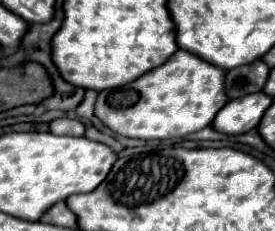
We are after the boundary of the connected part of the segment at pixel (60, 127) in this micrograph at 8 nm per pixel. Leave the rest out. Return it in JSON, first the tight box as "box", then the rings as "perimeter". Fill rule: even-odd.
{"box":[48,119,84,135],"perimeter":[[[54,119],[48,123],[48,129],[54,135],[84,135],[84,125],[78,119]]]}

